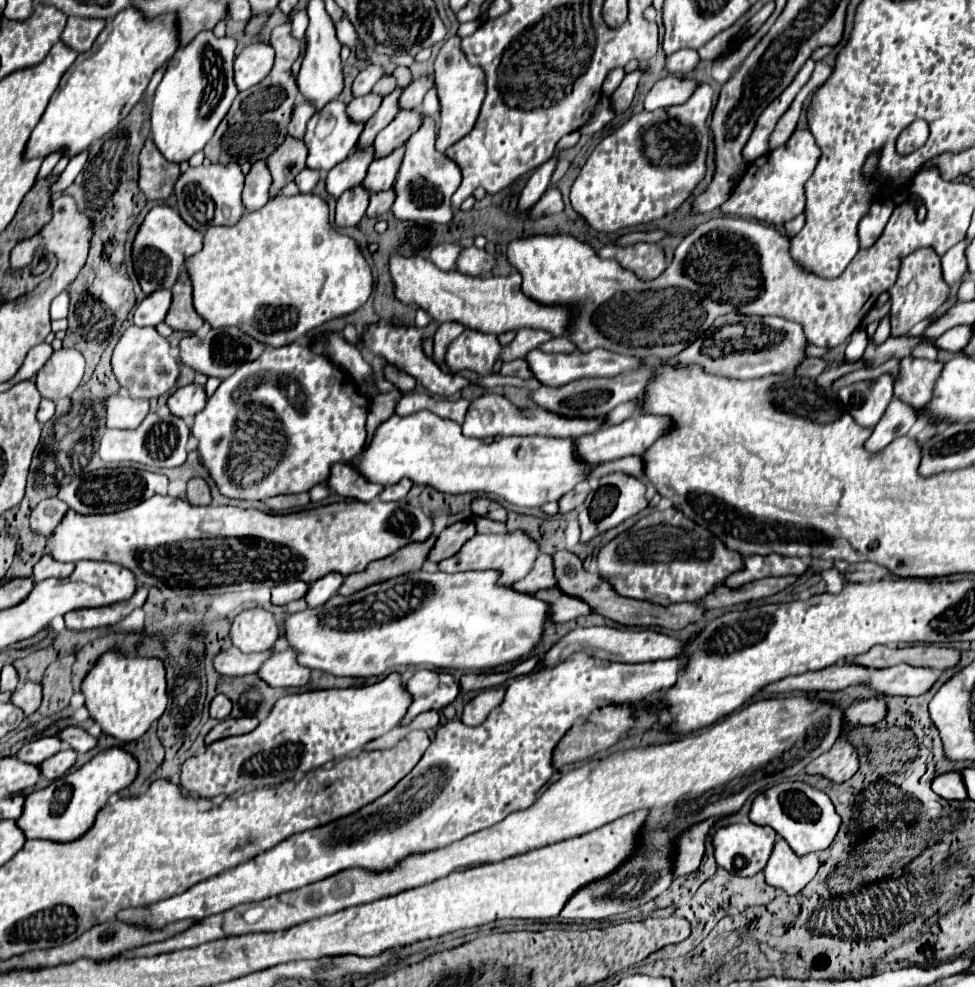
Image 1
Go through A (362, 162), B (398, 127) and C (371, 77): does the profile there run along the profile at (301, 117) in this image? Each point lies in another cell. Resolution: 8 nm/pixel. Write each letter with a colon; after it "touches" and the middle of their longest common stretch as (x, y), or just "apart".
A: apart
B: apart
C: apart

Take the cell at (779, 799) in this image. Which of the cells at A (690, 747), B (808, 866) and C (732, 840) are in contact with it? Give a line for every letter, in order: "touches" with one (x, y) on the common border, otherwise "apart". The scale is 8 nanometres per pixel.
A: touches (774, 785)
B: touches (793, 850)
C: touches (766, 825)

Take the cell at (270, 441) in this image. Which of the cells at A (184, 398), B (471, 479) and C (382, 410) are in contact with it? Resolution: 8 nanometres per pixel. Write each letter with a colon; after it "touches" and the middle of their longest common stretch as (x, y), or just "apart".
A: touches (200, 411)
B: touches (358, 455)
C: touches (365, 423)

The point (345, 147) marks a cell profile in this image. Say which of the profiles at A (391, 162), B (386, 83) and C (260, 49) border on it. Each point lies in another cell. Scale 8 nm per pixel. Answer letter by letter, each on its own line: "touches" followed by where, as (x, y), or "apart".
A: apart
B: apart
C: apart

